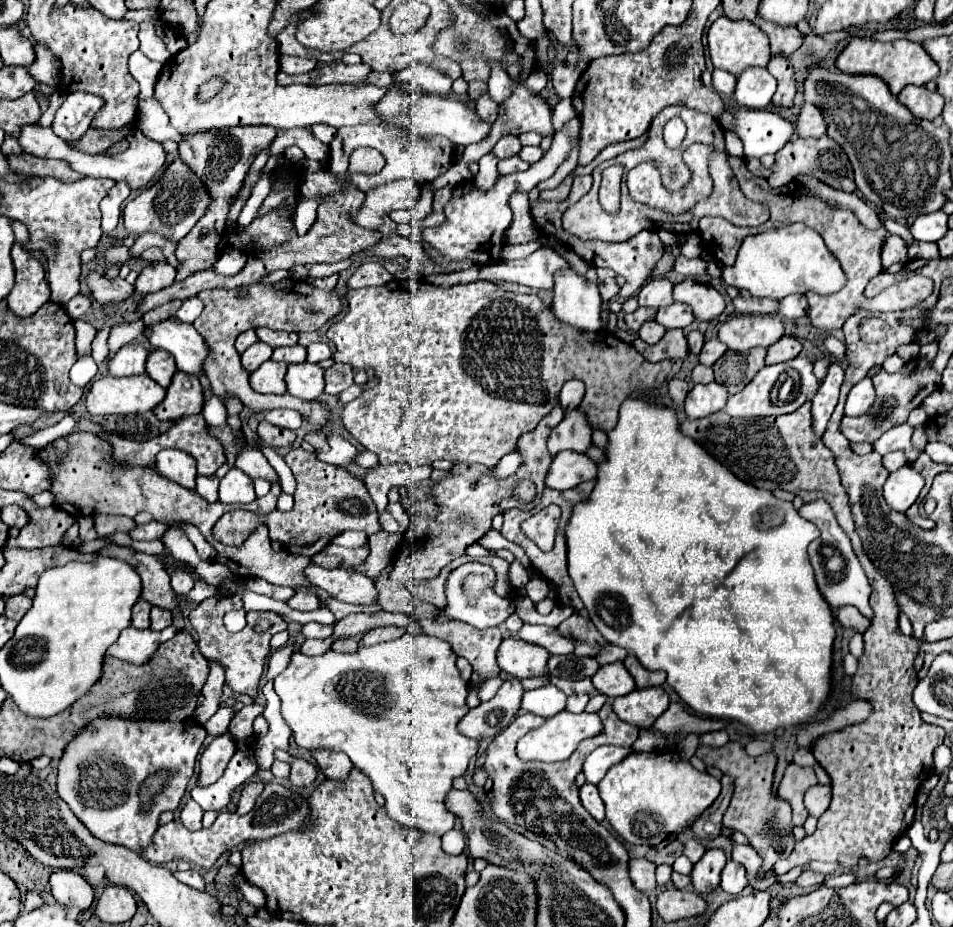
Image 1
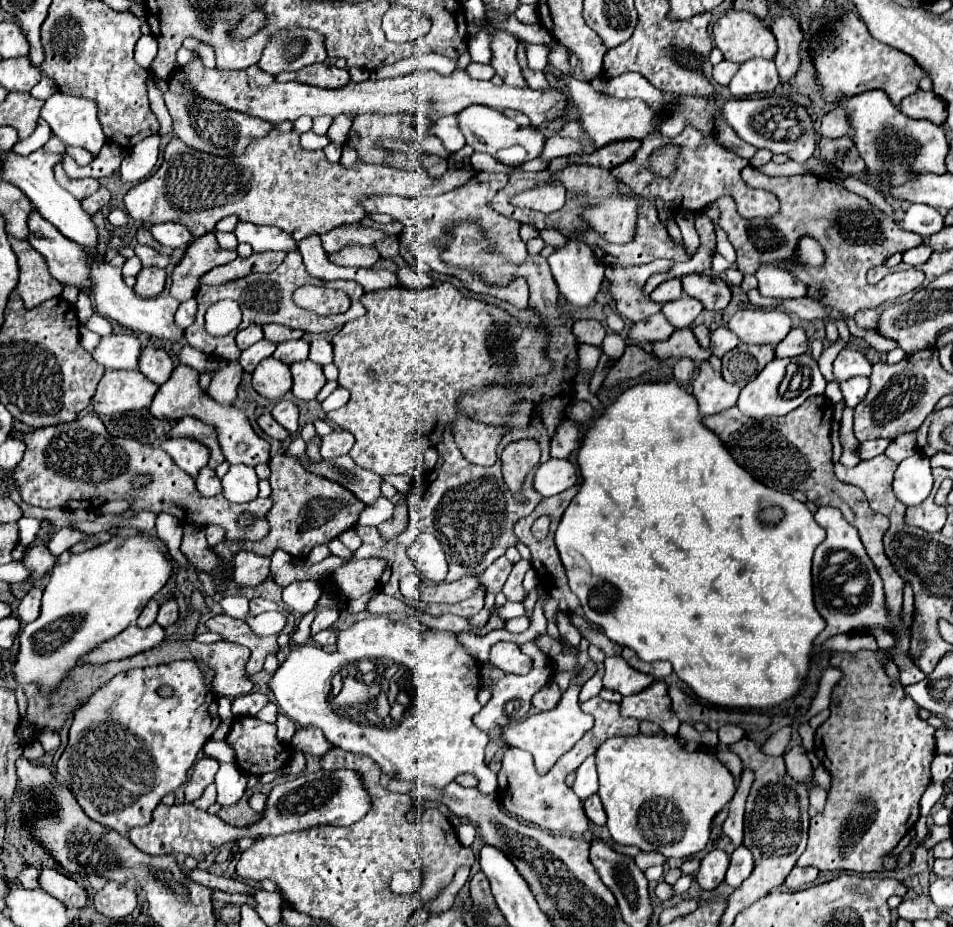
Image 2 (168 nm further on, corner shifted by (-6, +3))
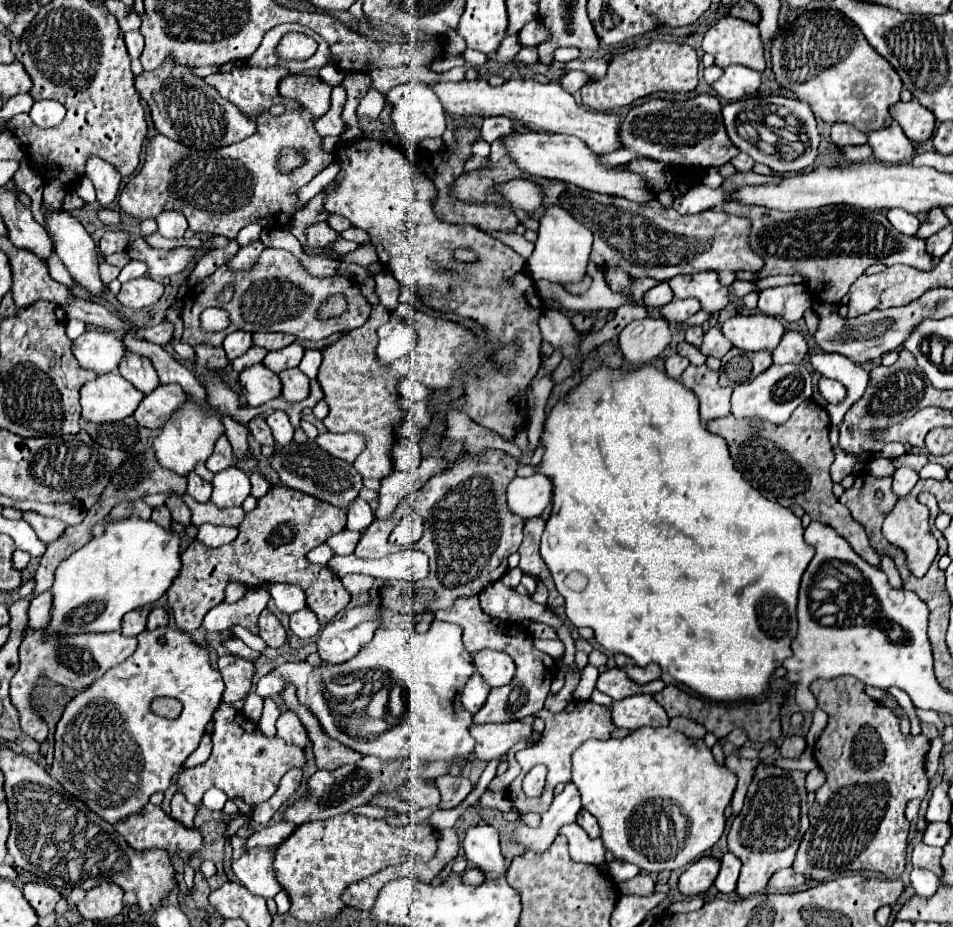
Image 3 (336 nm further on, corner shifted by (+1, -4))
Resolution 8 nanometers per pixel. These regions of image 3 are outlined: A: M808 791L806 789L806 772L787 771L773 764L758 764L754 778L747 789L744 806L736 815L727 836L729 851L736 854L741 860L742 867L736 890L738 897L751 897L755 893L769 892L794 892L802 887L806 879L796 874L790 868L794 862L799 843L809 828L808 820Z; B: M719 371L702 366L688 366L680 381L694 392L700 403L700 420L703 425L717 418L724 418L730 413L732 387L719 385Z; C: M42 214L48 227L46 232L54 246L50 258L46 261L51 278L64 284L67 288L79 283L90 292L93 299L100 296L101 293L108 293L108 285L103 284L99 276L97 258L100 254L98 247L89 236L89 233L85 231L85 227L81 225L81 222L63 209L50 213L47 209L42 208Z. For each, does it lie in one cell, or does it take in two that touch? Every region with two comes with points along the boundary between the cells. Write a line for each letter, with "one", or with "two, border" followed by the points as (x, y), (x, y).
A: two, border (789, 868), (782, 867), (779, 869), (768, 880), (767, 889)
B: one
C: two, border (47, 228), (55, 243), (56, 253), (75, 282)

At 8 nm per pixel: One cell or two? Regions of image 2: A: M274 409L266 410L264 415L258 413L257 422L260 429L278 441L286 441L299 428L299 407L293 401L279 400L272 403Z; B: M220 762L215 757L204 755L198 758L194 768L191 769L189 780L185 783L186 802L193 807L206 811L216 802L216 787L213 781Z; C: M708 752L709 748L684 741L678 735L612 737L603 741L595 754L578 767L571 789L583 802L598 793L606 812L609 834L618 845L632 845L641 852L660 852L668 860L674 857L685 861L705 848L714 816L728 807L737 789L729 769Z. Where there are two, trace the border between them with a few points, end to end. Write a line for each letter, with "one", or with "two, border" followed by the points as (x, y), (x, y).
A: two, border (269, 410), (272, 416), (290, 434)
B: two, border (212, 784), (201, 794), (190, 803)
C: two, border (595, 754), (596, 772), (598, 775), (597, 792)

